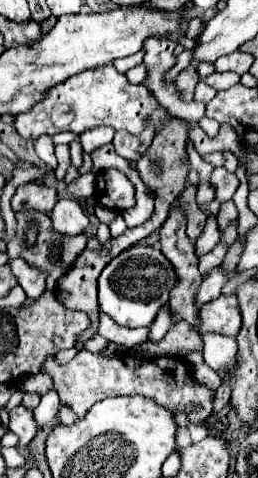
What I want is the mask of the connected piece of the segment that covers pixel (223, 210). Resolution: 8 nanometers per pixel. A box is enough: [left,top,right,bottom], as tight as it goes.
[216,200,238,228]

